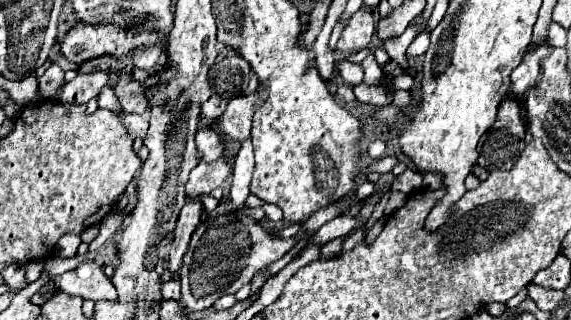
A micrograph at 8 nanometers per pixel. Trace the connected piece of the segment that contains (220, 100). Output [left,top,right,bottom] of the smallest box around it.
[203,52,251,120]

